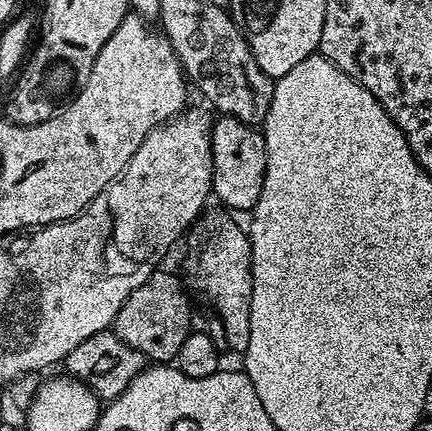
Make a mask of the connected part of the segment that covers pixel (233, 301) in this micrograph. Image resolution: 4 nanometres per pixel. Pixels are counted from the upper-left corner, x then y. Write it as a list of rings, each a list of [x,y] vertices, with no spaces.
[[[220,213],[224,215],[208,215],[205,214],[202,219],[202,224],[204,223],[204,231],[208,236],[204,239],[204,244],[200,247],[200,252],[196,255],[196,260],[192,263],[192,283],[197,287],[198,290],[201,291],[202,294],[208,298],[208,303],[210,306],[216,310],[215,318],[222,325],[222,329],[224,330],[224,343],[227,346],[232,346],[236,353],[242,353],[246,349],[246,345],[250,345],[250,297],[252,296],[252,240],[250,238],[249,232],[247,230],[244,231],[239,227],[238,224],[235,223],[233,216],[228,213]]]

